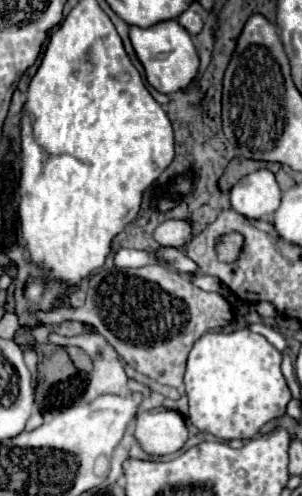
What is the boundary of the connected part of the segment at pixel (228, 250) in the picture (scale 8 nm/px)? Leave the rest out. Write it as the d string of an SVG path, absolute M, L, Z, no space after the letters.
M230 234L224 236L218 244L218 256L220 260L236 260L238 252L240 252L240 244L242 244L242 236L240 234Z

